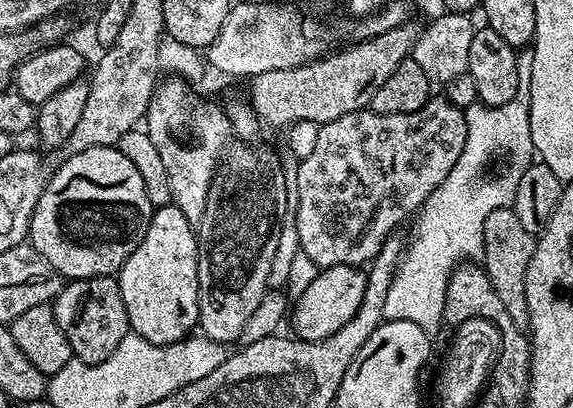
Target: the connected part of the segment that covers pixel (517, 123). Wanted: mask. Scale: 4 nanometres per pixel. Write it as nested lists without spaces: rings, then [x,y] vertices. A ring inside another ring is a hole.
[[[527,50],[520,51],[518,57],[517,94],[513,94],[505,106],[490,108],[477,102],[465,109],[468,124],[465,148],[448,177],[418,208],[411,240],[409,236],[385,297],[384,321],[413,322],[428,334],[434,333],[434,328],[443,324],[445,290],[452,270],[460,261],[475,262],[482,257],[485,218],[489,218],[493,210],[514,205],[517,182],[521,182],[521,174],[525,174],[535,156],[533,138],[529,134],[533,58]],[[491,159],[500,164],[496,176],[487,176]]]

